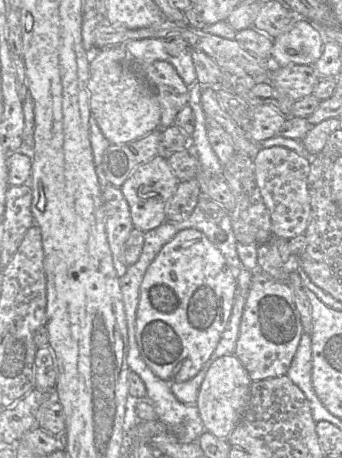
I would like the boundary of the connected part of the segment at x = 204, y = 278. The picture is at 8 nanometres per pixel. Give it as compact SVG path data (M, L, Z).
M192 228L181 230L162 247L144 275L136 315L139 353L158 378L171 385L186 382L200 372L212 356L227 326L236 287L236 271L202 232Z

